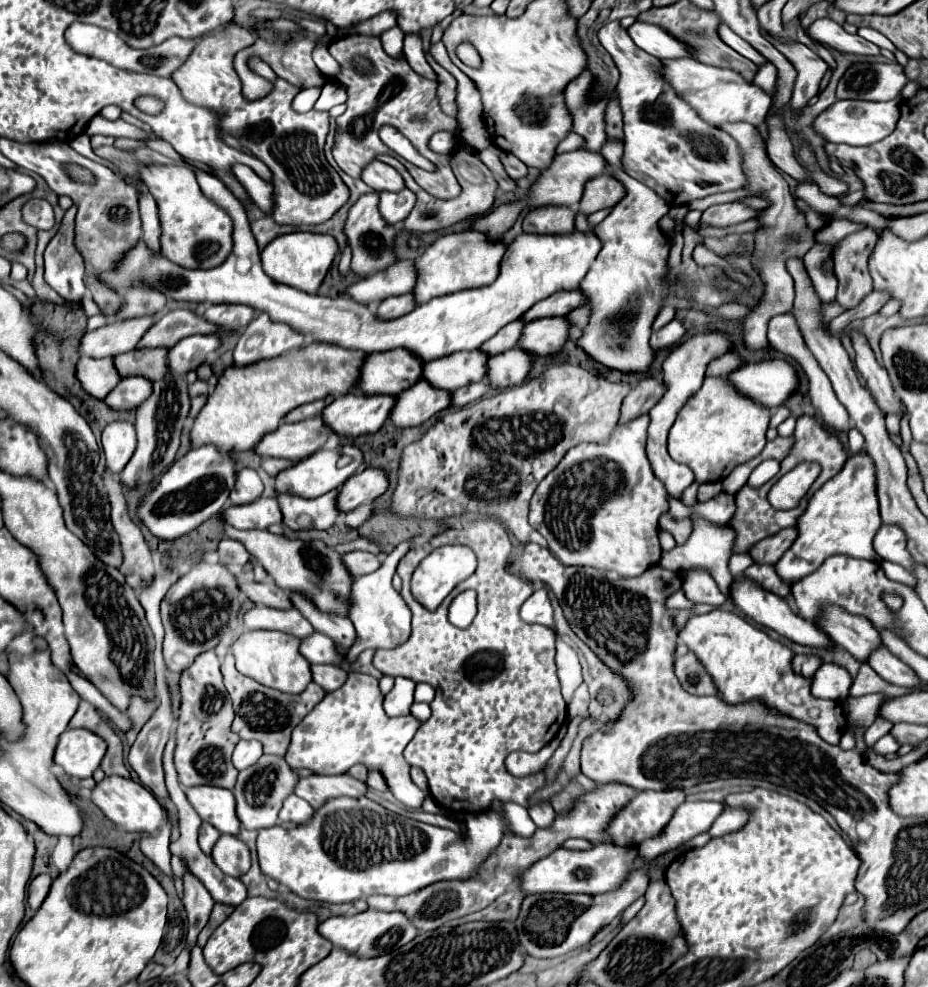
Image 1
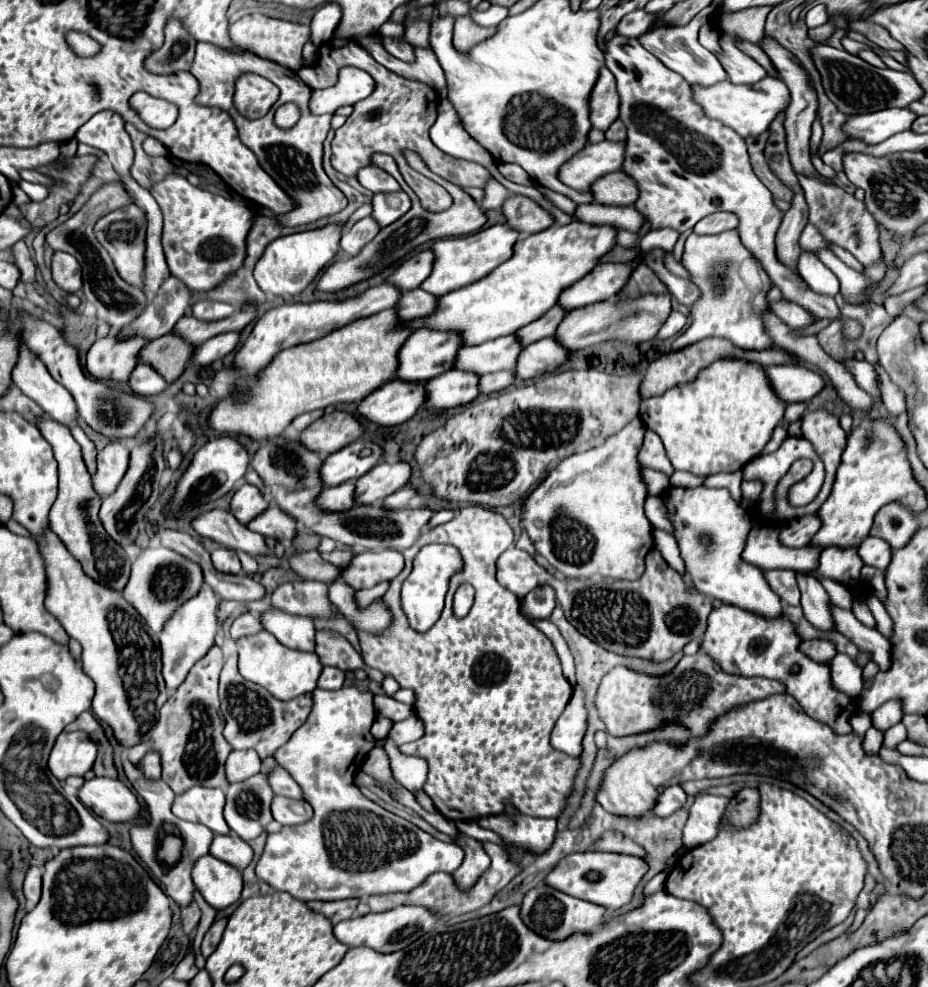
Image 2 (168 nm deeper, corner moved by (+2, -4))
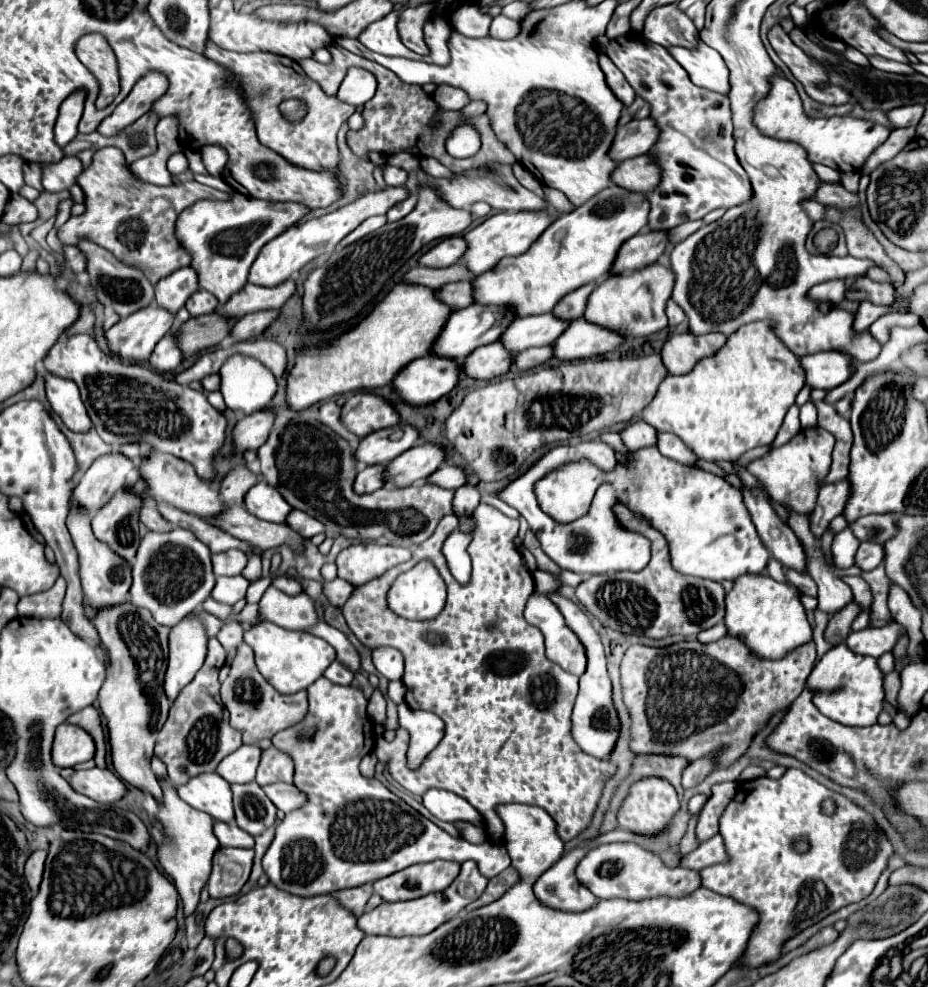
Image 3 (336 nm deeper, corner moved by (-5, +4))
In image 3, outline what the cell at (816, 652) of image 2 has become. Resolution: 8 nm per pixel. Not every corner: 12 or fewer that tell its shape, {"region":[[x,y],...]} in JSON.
{"region":[[852,601],[828,623],[826,637],[832,645],[846,641],[852,621],[862,607]]}

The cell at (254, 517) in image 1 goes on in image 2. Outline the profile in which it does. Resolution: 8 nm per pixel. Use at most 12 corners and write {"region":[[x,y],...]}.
{"region":[[271,505],[247,527],[265,537],[289,543],[295,519]]}

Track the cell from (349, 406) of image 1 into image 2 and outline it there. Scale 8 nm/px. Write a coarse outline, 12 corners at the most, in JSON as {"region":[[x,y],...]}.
{"region":[[395,379],[369,393],[357,413],[393,427],[423,401],[421,383]]}

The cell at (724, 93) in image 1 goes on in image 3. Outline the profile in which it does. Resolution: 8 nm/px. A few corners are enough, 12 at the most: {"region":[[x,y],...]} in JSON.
{"region":[[784,77],[756,105],[756,127],[812,163],[860,171],[890,129],[812,119]]}

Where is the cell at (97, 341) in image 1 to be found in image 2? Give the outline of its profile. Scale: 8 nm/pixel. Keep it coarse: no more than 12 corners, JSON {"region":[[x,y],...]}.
{"region":[[169,277],[121,339],[163,337],[185,315],[189,289]]}

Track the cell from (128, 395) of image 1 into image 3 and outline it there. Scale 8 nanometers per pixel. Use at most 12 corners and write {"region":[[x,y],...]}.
{"region":[[170,331],[158,341],[150,363],[172,373],[182,361],[176,335]]}

